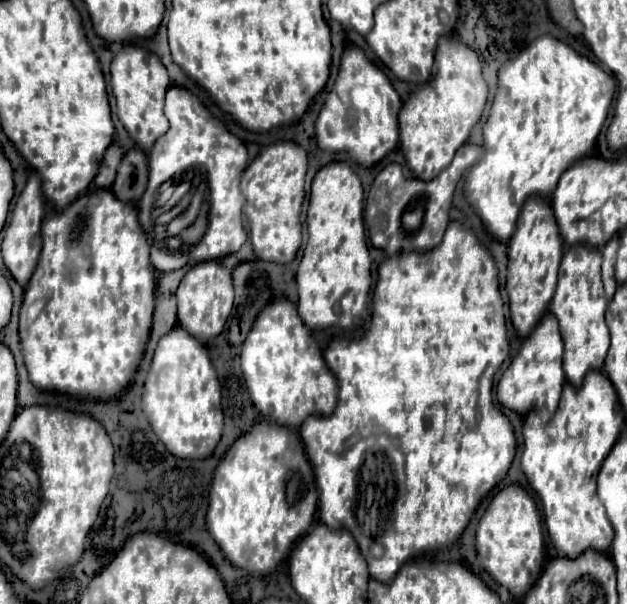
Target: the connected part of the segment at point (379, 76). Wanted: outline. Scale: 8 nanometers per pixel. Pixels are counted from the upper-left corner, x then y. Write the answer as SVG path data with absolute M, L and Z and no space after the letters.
M349 45L341 57L333 91L315 121L317 145L327 151L347 151L359 165L373 165L397 145L399 107L401 97L383 69L375 65L361 47Z

